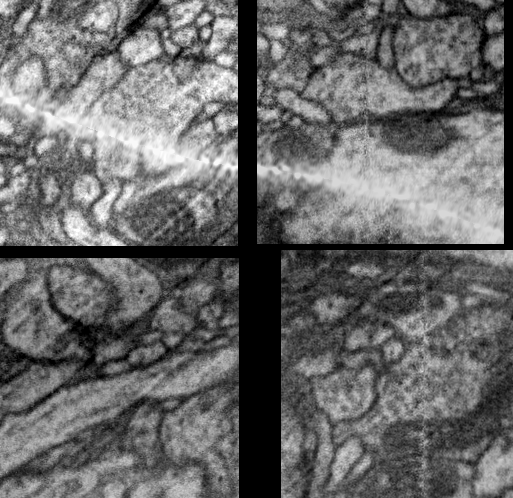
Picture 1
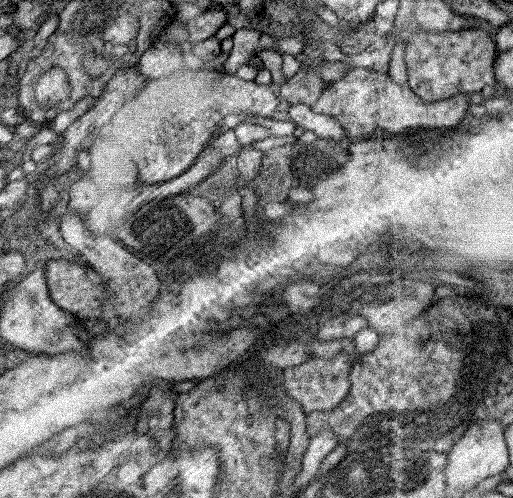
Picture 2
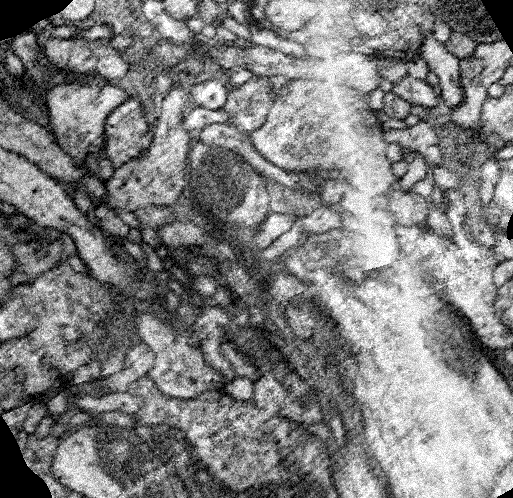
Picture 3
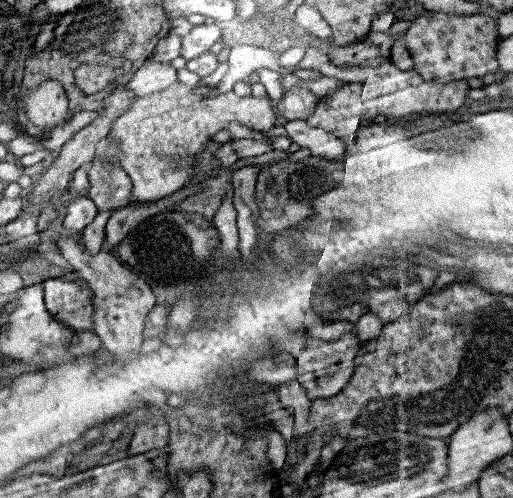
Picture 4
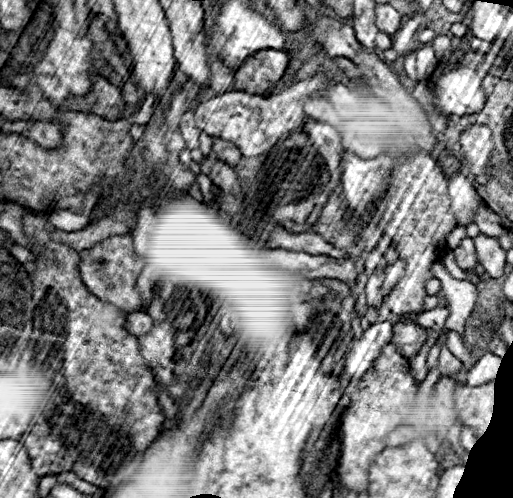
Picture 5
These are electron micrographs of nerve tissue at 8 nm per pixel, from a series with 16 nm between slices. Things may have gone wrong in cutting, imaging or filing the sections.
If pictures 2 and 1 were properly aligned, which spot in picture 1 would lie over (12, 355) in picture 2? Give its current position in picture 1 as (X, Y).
(15, 361)

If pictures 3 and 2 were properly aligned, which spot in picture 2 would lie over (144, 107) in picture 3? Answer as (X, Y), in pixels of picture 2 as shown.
(62, 260)

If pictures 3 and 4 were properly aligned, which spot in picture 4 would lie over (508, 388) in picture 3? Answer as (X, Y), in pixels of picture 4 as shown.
(504, 113)

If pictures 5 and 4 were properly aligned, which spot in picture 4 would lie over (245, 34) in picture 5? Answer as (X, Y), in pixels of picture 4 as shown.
(35, 327)

